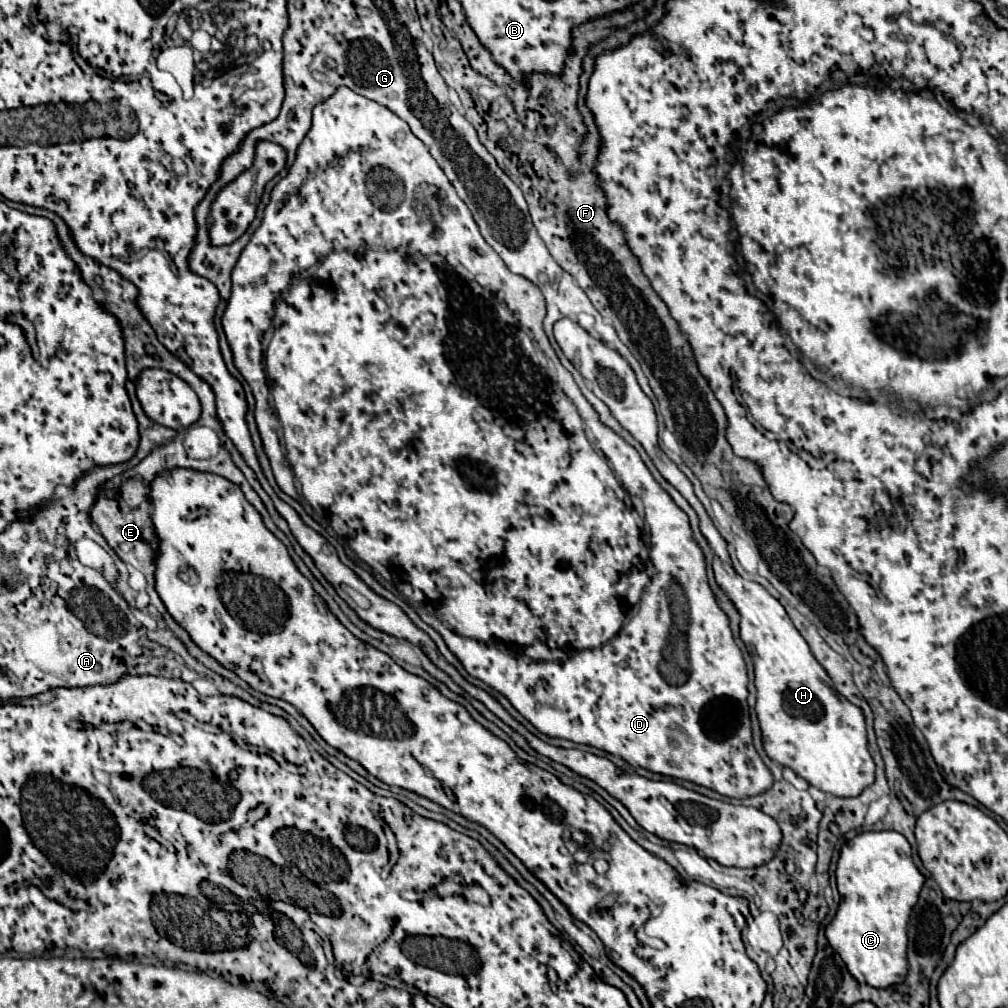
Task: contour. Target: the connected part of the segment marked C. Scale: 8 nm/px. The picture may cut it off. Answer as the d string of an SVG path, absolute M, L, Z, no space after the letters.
M892 830L884 832L862 832L856 838L852 838L848 844L842 846L838 868L838 892L842 894L840 908L826 928L826 938L830 946L840 954L840 958L846 962L850 974L860 982L874 988L888 988L904 982L908 974L908 960L906 960L906 928L910 920L912 906L918 900L918 894L924 884L924 876L912 862L912 850L908 840Z

